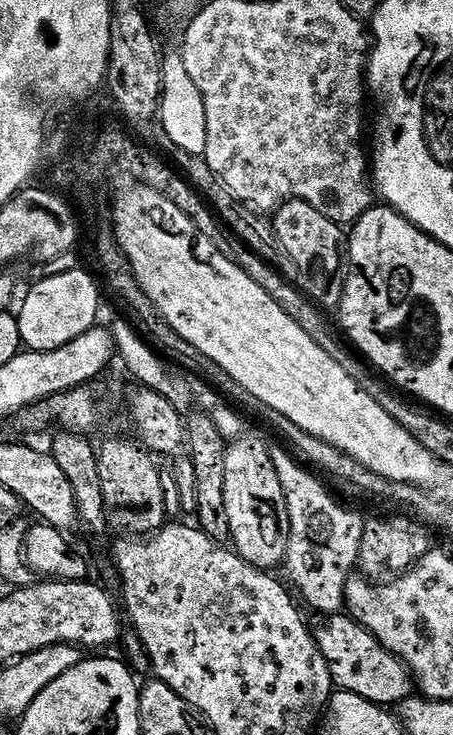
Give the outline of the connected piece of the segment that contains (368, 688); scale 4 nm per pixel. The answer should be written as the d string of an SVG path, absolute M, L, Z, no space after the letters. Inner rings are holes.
M343 611L316 619L310 624L312 639L326 658L332 683L337 689L353 692L381 706L399 705L413 695L414 681L407 665L399 656L387 652L360 621L353 620Z

